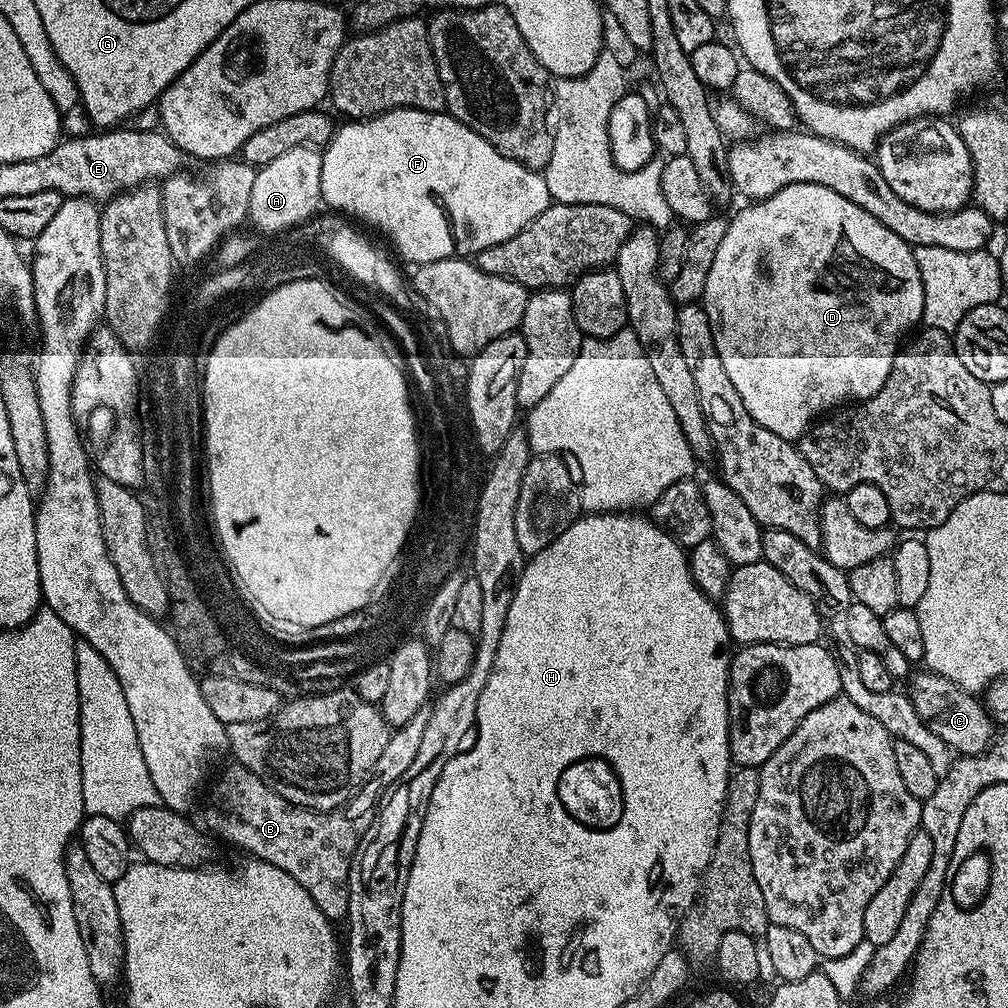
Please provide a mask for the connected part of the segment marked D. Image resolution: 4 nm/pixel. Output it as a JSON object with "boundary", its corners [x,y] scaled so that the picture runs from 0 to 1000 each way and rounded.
{"boundary":[[[780,185],[772,188],[772,192],[741,204],[743,206],[736,207],[730,215],[722,218],[720,236],[716,236],[716,244],[712,244],[712,252],[708,252],[708,264],[704,264],[704,272],[700,272],[696,301],[704,315],[704,327],[712,355],[716,355],[716,363],[724,379],[728,379],[728,387],[732,387],[732,395],[736,395],[736,403],[740,403],[744,415],[748,415],[752,423],[760,423],[764,431],[772,431],[772,435],[790,438],[811,415],[824,410],[828,401],[837,403],[842,399],[861,397],[871,391],[871,387],[875,387],[879,375],[883,375],[889,350],[895,344],[893,336],[917,316],[915,272],[911,272],[911,260],[904,242],[895,240],[895,236],[891,236],[887,228],[879,228],[879,224],[875,224],[875,220],[871,220],[867,212],[859,212],[855,204],[847,204],[847,200],[835,196],[835,192],[827,192],[827,188],[819,185]]]}

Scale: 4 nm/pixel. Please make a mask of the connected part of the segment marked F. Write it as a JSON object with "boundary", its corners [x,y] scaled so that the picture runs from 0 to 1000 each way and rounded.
{"boundary":[[[392,107],[386,111],[380,111],[377,115],[366,115],[364,119],[345,119],[341,124],[334,126],[329,132],[329,140],[322,143],[319,148],[319,188],[317,189],[317,197],[322,203],[326,202],[326,207],[332,208],[334,211],[340,212],[342,215],[348,216],[350,219],[358,218],[361,222],[366,222],[369,226],[374,226],[379,233],[385,234],[387,241],[393,245],[393,250],[401,258],[406,258],[409,264],[418,262],[426,262],[427,260],[435,260],[436,258],[447,258],[449,256],[468,256],[473,250],[482,248],[486,244],[494,244],[494,240],[502,240],[502,236],[510,236],[510,232],[514,232],[514,228],[518,228],[526,220],[530,220],[530,216],[534,216],[534,212],[538,212],[544,206],[546,195],[543,188],[543,183],[539,174],[531,167],[523,167],[514,161],[510,161],[506,157],[502,157],[498,153],[494,153],[494,149],[490,149],[490,145],[486,145],[486,141],[482,141],[482,137],[478,137],[470,129],[466,129],[466,125],[462,125],[456,119],[452,119],[449,115],[445,115],[443,110],[424,111],[423,109],[415,109],[414,107]]]}

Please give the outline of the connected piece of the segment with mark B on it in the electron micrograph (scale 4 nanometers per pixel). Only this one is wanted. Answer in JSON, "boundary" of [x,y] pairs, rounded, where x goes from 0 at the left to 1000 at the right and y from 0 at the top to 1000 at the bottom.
{"boundary":[[[231,757],[229,761],[215,772],[214,779],[206,790],[201,820],[211,830],[219,829],[224,836],[247,845],[247,850],[276,859],[276,863],[284,863],[284,867],[288,867],[288,871],[292,871],[292,875],[296,875],[296,879],[300,879],[300,883],[304,883],[304,887],[312,891],[312,899],[315,899],[315,903],[319,903],[325,913],[340,914],[345,908],[345,864],[357,833],[369,818],[367,808],[361,808],[367,792],[361,792],[361,786],[357,782],[353,786],[359,792],[351,798],[347,806],[343,804],[335,810],[333,802],[328,802],[325,806],[311,806],[308,802],[297,802],[295,798],[289,798],[287,794],[280,792],[280,788],[268,784],[268,780],[264,780],[264,776],[256,772],[256,768],[244,764],[239,758]]]}

